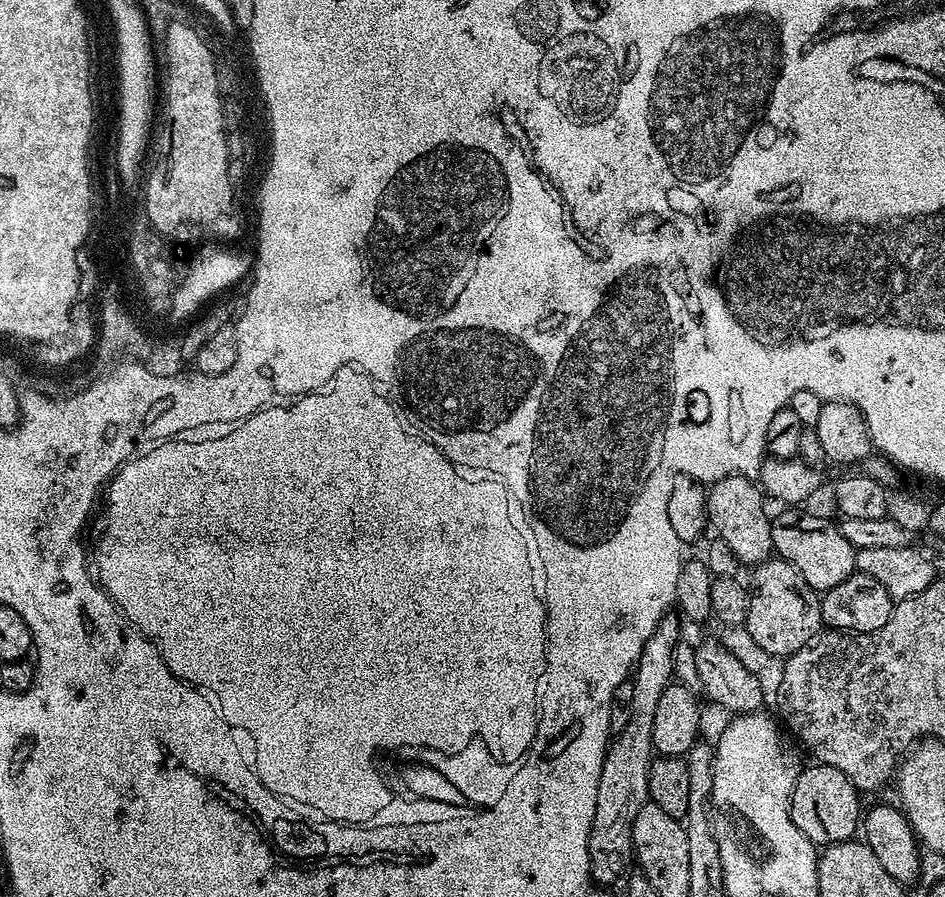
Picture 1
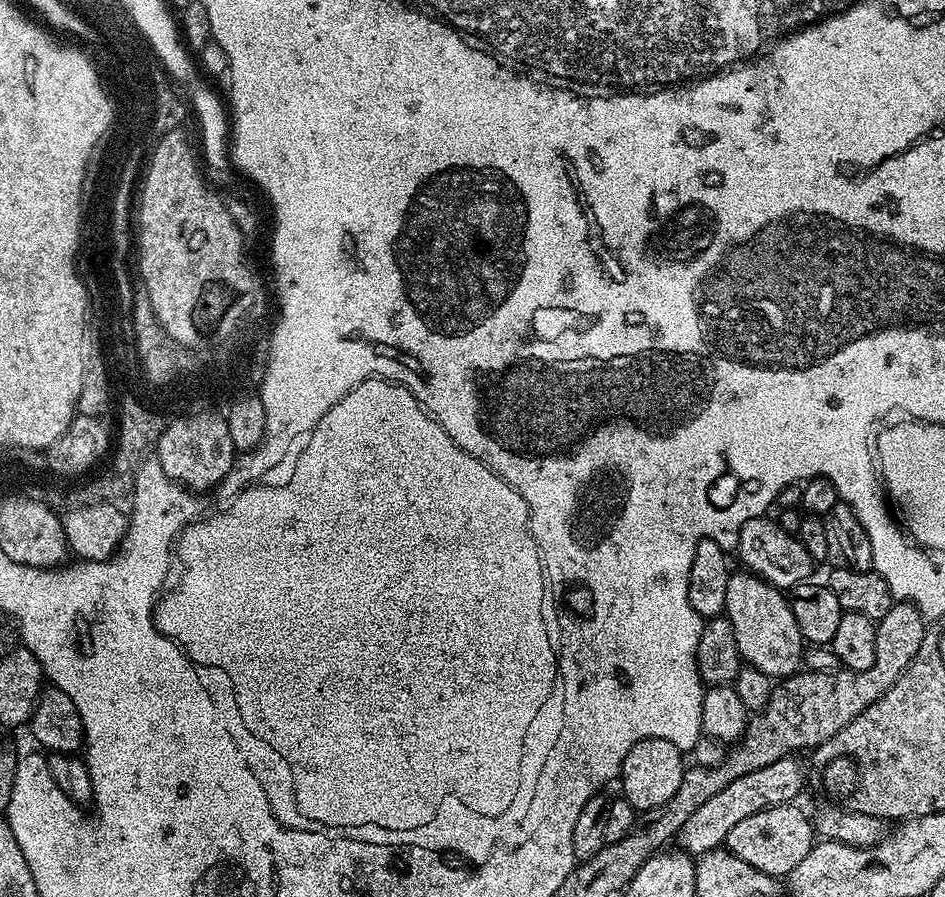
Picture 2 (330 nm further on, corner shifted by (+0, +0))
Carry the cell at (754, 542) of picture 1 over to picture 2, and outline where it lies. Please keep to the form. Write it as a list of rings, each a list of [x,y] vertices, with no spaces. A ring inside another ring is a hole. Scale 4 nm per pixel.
[[[747,570],[733,571],[726,586],[726,606],[723,615],[734,626],[734,638],[738,641],[740,659],[745,665],[762,670],[762,674],[773,678],[795,676],[801,671],[806,641],[798,630],[798,622],[794,622],[794,610],[789,597],[781,589],[774,587],[768,580]]]

